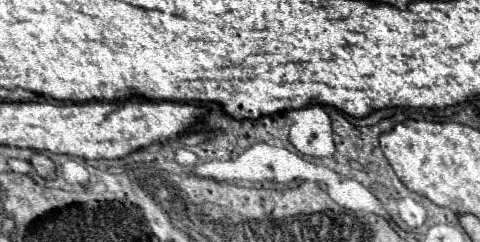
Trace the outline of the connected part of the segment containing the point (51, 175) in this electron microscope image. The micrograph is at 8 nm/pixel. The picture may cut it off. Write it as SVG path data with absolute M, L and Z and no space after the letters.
M33 155L31 165L33 165L33 169L35 169L43 179L55 179L55 177L57 177L57 173L55 173L55 163L53 163L49 157L45 157L45 155Z

